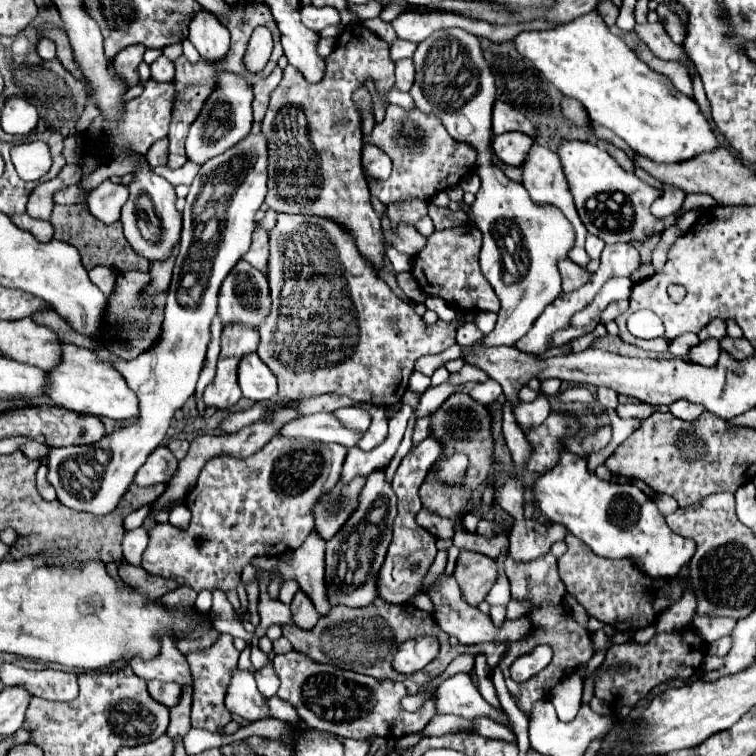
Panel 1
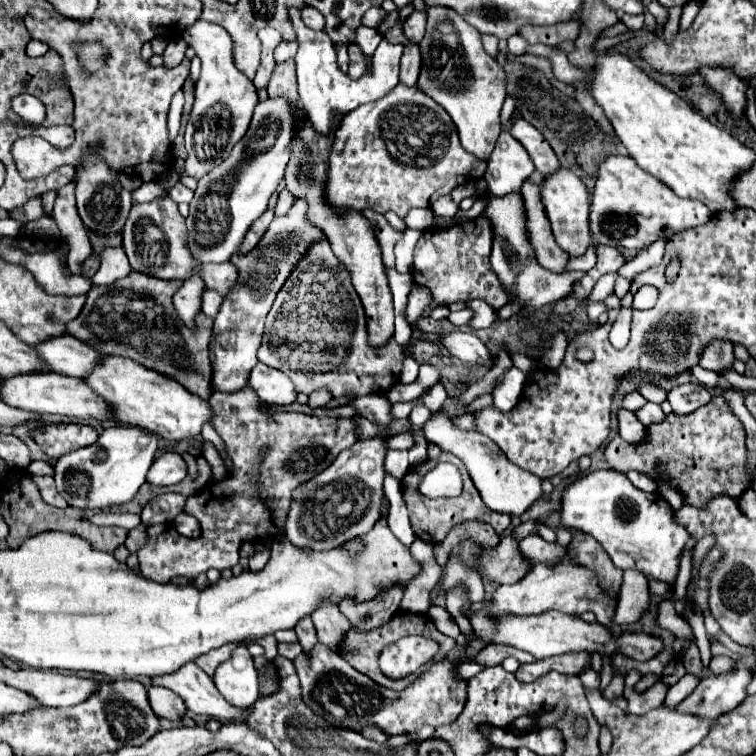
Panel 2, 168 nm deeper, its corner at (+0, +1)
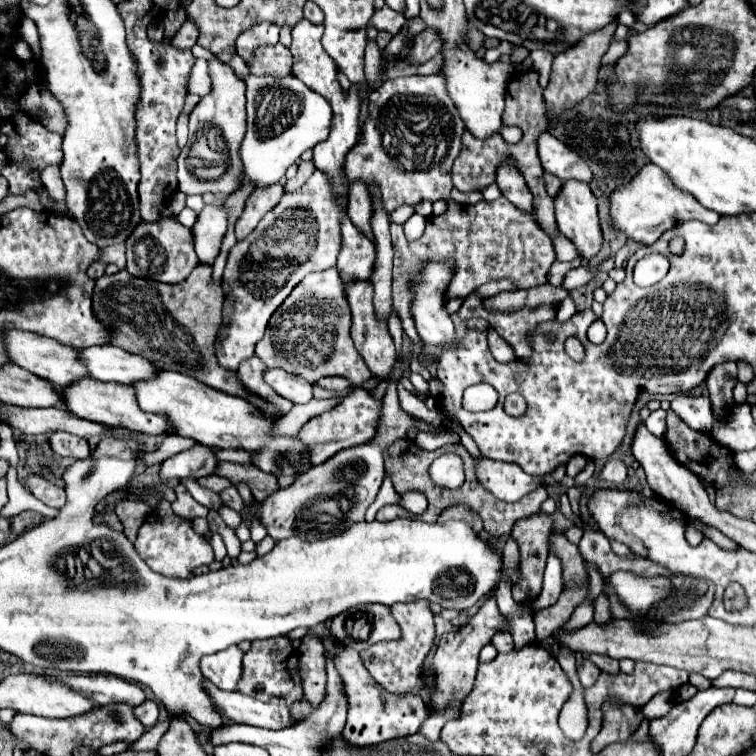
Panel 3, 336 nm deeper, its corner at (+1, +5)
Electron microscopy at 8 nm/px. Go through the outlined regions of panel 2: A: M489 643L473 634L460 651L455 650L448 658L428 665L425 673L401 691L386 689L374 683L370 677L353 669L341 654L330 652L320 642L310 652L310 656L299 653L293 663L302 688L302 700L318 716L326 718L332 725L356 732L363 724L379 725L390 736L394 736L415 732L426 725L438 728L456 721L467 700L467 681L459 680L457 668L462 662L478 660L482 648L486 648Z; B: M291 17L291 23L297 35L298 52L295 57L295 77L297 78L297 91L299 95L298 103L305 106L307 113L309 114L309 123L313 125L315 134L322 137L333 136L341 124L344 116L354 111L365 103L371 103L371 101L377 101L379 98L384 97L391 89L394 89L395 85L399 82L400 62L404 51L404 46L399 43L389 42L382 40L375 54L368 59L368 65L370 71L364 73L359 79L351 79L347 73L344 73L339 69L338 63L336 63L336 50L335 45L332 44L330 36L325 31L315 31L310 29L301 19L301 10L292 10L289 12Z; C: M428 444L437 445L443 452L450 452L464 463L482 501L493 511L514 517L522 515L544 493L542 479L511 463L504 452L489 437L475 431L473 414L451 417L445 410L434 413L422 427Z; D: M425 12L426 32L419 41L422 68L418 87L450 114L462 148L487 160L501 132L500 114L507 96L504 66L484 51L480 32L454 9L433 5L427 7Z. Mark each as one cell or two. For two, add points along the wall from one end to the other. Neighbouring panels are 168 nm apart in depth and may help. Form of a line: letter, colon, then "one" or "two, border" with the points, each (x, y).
A: one
B: one
C: two, border (451, 417), (450, 419), (460, 428), (474, 430)
D: one

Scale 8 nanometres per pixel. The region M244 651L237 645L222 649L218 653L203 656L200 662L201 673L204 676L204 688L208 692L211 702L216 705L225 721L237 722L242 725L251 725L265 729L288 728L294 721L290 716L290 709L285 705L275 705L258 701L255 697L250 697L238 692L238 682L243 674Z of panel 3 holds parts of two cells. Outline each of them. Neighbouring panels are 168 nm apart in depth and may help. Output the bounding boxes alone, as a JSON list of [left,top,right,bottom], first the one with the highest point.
[[201,645,244,692],[203,678,294,730]]

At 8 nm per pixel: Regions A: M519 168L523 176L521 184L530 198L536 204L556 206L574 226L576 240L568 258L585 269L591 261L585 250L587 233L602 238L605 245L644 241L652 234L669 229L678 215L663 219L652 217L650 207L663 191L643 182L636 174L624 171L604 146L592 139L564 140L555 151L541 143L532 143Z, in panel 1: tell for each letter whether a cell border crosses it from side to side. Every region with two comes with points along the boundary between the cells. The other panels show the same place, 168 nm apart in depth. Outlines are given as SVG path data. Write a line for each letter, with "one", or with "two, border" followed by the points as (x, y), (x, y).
A: two, border (555, 151), (554, 153), (561, 164), (561, 170), (572, 198), (572, 204), (587, 232)

